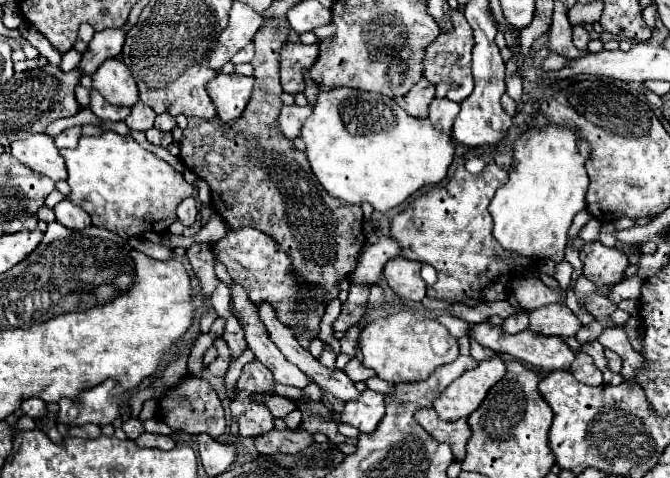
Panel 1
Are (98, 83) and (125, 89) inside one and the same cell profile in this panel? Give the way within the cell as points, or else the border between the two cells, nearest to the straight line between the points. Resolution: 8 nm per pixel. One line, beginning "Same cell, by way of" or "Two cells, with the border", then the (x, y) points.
Same cell, by way of (120, 86)

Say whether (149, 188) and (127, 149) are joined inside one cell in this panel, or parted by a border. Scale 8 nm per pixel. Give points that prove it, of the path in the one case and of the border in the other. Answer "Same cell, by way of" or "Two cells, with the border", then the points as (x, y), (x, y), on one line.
Same cell, by way of (135, 169)

